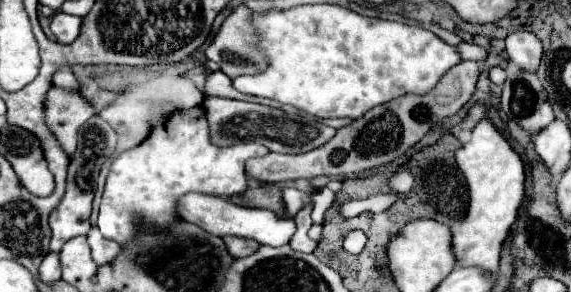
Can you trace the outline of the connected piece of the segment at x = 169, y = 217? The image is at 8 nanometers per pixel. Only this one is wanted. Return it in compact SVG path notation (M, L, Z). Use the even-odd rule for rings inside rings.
M195 106L189 110L183 110L183 108L165 110L161 116L153 116L151 134L147 136L147 140L143 140L137 148L121 152L113 160L105 182L105 192L101 198L97 226L101 224L101 234L105 238L111 238L119 244L129 242L139 230L143 230L145 224L151 228L167 228L167 224L177 220L177 214L175 214L177 196L183 196L187 192L205 192L221 198L241 194L247 188L245 160L265 156L267 152L269 150L259 142L239 142L231 148L217 148L209 144L209 136L205 132L205 112L201 106Z

